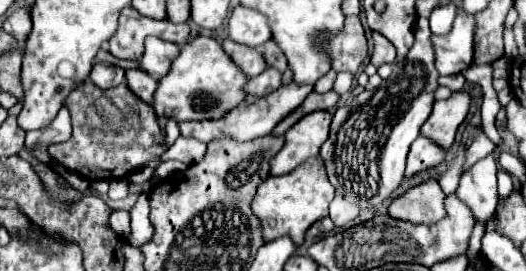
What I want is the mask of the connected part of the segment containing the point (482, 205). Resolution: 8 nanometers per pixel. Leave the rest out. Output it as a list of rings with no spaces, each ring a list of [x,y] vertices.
[[[492,152],[462,174],[456,196],[472,208],[476,220],[488,222],[494,214],[498,202],[496,172],[498,172],[496,152]]]

